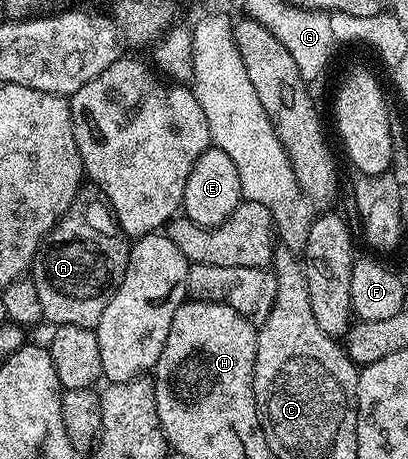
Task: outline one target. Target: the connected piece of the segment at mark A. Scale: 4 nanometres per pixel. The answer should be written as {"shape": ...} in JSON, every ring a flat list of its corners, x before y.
{"shape":[[93,186,83,187,69,210,48,230,34,256,32,279,40,294,43,321,97,329,104,306,124,282,130,245,102,193]]}

